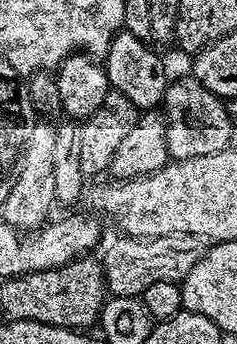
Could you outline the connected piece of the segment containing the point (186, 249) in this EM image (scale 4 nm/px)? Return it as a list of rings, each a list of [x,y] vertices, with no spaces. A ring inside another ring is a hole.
[[[177,232],[171,236],[161,236],[144,240],[141,238],[121,238],[101,257],[102,271],[106,273],[107,289],[115,296],[141,297],[142,291],[152,282],[181,282],[200,262],[206,252],[208,241],[203,236]]]

